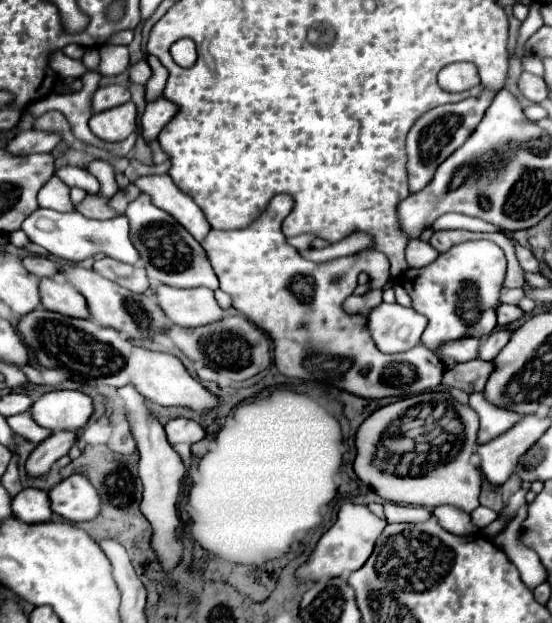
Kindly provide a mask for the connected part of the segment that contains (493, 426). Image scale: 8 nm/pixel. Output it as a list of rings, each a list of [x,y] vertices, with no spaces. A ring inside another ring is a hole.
[[[472,393],[468,403],[480,415],[480,431],[478,431],[478,443],[480,445],[506,433],[512,425],[516,425],[524,417],[520,413],[512,413],[508,409],[500,409],[496,405],[492,405],[484,397],[484,393]]]

